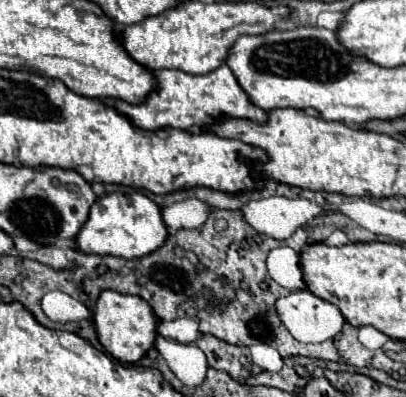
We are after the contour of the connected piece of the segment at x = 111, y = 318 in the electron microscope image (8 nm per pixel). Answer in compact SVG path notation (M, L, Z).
M103 290L97 298L91 314L93 314L93 324L95 324L95 330L97 330L97 336L99 336L99 342L103 344L103 348L125 364L137 362L139 358L143 358L155 342L157 318L155 318L151 306L139 296L121 294L115 290Z

